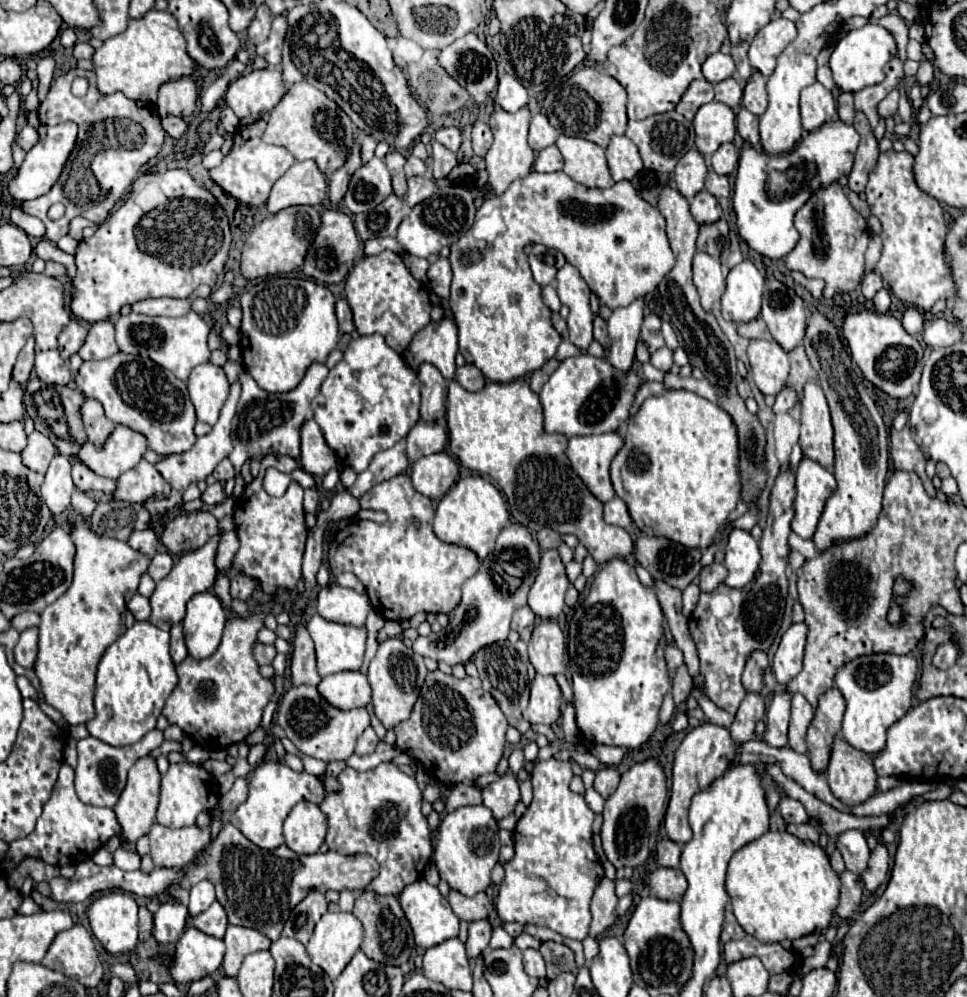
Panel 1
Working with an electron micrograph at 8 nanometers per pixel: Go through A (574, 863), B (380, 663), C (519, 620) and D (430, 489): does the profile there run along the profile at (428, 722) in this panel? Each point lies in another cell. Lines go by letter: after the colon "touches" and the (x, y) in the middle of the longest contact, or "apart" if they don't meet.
A: apart
B: touches (414, 702)
C: apart
D: apart

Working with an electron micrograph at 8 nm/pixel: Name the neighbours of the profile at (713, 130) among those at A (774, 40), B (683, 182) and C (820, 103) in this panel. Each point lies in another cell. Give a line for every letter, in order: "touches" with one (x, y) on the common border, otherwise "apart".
A: apart
B: touches (700, 153)
C: apart

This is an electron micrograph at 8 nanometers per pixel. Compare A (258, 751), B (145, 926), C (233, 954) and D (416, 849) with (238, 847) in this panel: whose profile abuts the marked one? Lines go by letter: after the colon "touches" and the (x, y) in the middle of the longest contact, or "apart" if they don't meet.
A: apart
B: apart
C: touches (257, 930)
D: touches (361, 853)

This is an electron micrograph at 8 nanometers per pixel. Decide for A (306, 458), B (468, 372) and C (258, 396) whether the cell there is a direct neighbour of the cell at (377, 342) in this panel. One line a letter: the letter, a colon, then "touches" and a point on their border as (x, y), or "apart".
A: touches (327, 441)
B: apart
C: touches (318, 393)

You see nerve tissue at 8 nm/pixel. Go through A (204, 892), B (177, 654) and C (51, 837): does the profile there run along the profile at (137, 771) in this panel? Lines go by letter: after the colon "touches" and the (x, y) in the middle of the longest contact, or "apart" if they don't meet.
A: apart
B: apart
C: touches (116, 820)

